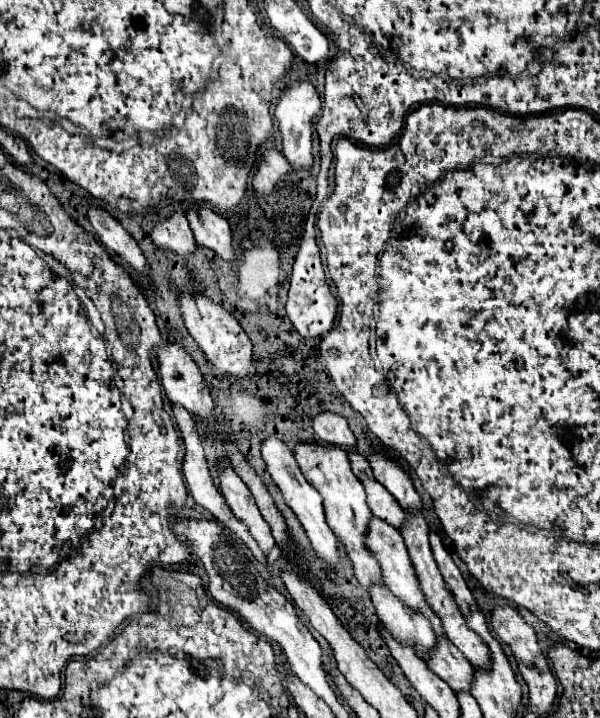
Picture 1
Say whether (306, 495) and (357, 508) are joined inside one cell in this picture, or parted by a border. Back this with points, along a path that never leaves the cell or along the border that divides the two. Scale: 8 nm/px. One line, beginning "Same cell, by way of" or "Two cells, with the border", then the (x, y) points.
Two cells, with the border (293, 449), (294, 458), (298, 466), (300, 466), (302, 474), (322, 495), (326, 522), (336, 535), (339, 543)

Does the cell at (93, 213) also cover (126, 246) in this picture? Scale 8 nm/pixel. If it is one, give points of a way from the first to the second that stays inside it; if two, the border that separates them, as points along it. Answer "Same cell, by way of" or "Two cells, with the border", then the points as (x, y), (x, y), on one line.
Same cell, by way of (106, 234)

